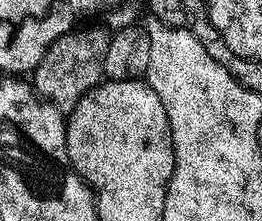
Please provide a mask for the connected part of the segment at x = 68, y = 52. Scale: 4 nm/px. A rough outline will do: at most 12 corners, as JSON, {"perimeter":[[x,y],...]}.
{"perimeter":[[109,32],[60,35],[30,79],[41,100],[72,108],[104,79]]}

